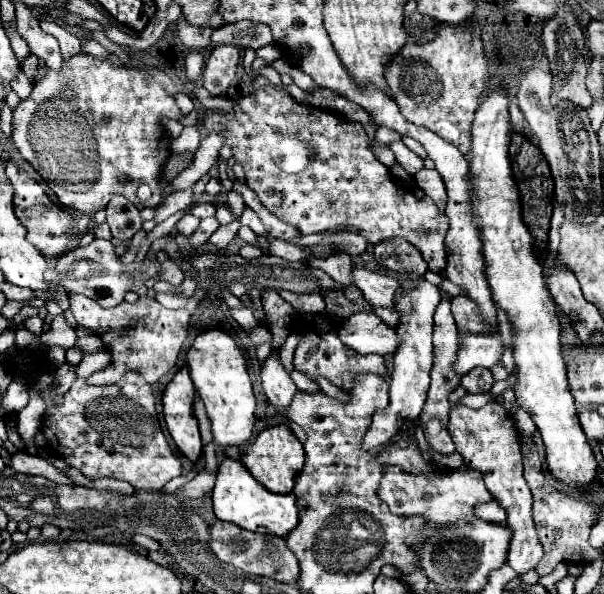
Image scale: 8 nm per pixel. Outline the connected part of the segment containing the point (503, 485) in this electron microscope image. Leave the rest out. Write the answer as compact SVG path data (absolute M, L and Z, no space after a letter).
M497 400L477 410L455 402L449 412L447 430L457 446L457 452L463 456L465 464L481 472L487 490L507 510L507 528L513 534L507 562L515 568L517 574L523 574L535 568L543 556L543 546L535 532L535 522L531 520L531 490L523 478L523 456L521 456L519 432L511 416L505 412L503 404Z

